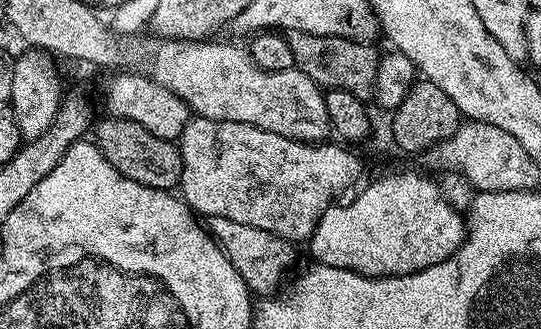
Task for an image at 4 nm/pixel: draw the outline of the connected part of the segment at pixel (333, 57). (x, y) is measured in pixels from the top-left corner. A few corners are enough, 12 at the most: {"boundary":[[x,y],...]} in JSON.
{"boundary":[[290,32],[295,68],[325,89],[374,96],[376,44]]}

